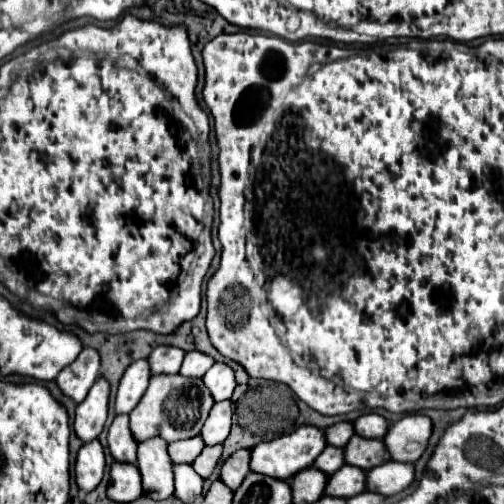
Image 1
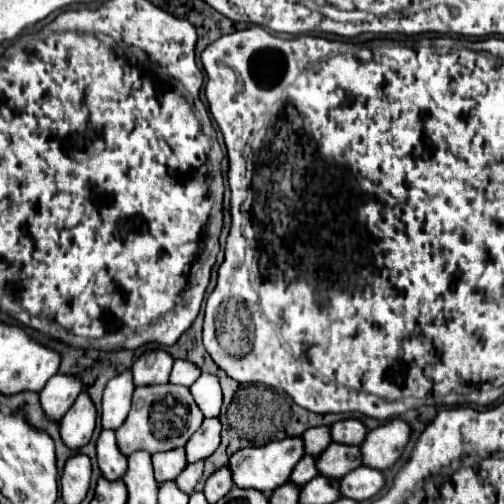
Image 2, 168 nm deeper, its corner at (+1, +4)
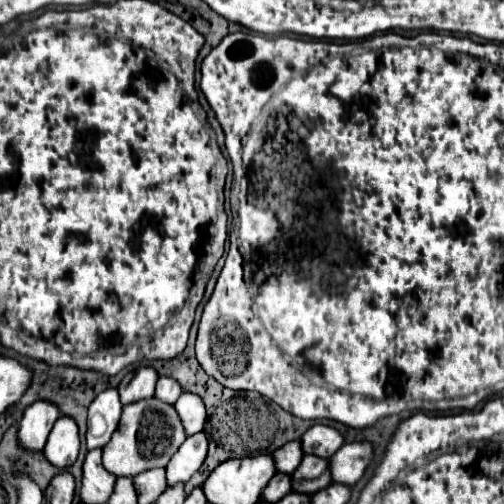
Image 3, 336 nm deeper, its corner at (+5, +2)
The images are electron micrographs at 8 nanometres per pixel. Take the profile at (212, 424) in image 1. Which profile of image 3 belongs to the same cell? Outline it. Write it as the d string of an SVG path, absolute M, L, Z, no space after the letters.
M198 432L194 436L188 436L184 444L178 448L178 452L172 456L172 460L166 466L168 486L174 486L176 482L188 482L190 476L202 466L208 454L208 438L204 432Z

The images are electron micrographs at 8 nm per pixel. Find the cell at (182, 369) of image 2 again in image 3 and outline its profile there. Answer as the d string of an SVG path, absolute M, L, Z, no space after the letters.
M160 376L158 384L156 384L156 398L160 398L162 402L174 404L178 400L178 396L182 394L182 386L178 384L178 380L170 378L170 376Z

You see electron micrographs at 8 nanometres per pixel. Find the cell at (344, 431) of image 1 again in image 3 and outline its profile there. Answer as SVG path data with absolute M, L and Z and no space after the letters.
M294 440L294 442L288 442L284 444L282 448L278 448L274 452L274 458L276 458L276 468L278 472L284 472L284 474L292 474L300 460L304 458L304 452L302 452L302 442L300 440Z

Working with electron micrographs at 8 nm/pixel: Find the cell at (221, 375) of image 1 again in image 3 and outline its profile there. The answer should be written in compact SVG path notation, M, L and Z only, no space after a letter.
M182 392L182 396L174 404L174 408L178 408L178 416L182 416L182 424L186 424L186 434L188 436L204 430L208 414L206 414L204 400L198 394Z

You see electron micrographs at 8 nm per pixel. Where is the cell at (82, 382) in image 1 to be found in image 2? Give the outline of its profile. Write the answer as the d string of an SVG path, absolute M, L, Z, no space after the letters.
M64 374L52 376L46 382L44 390L40 392L40 406L46 418L60 422L62 416L74 404L80 390L82 390L82 382L76 376L64 376Z

